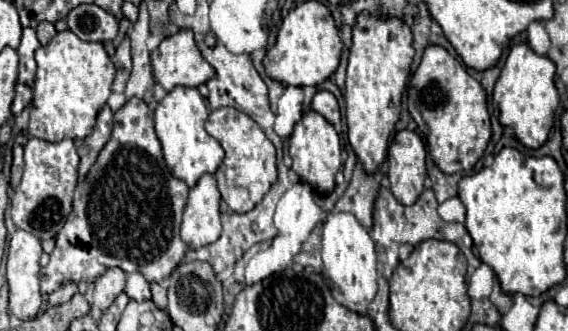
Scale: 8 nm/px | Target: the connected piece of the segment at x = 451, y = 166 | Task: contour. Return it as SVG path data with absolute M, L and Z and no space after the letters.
M427 46L423 60L407 86L409 114L427 140L435 166L445 172L469 172L491 140L491 122L483 86L467 74L463 64L441 46Z

